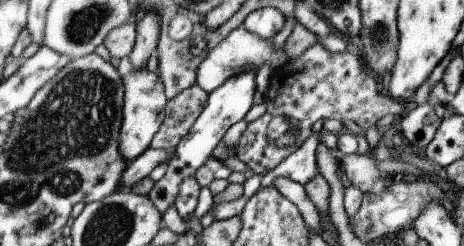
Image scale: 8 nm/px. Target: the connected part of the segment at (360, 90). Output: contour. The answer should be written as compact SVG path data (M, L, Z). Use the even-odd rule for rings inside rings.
M318 44L305 49L299 57L285 62L270 75L264 102L266 113L263 113L256 121L249 122L233 151L233 156L257 175L268 173L277 163L281 163L285 157L291 155L293 151L297 151L303 141L311 135L313 123L319 119L328 118L337 121L349 119L362 131L365 131L369 127L375 126L377 121L385 115L402 117L406 108L404 101L379 95L376 77L365 68L358 52L347 49L340 53L337 48L327 50L323 45Z

